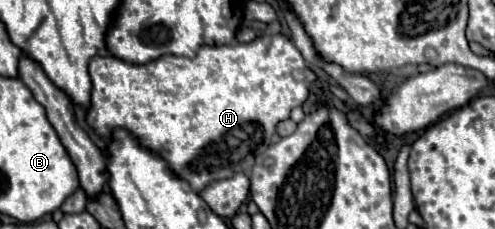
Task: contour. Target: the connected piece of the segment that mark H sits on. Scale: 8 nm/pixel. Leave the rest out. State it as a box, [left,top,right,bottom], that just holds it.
[87,33,317,191]

